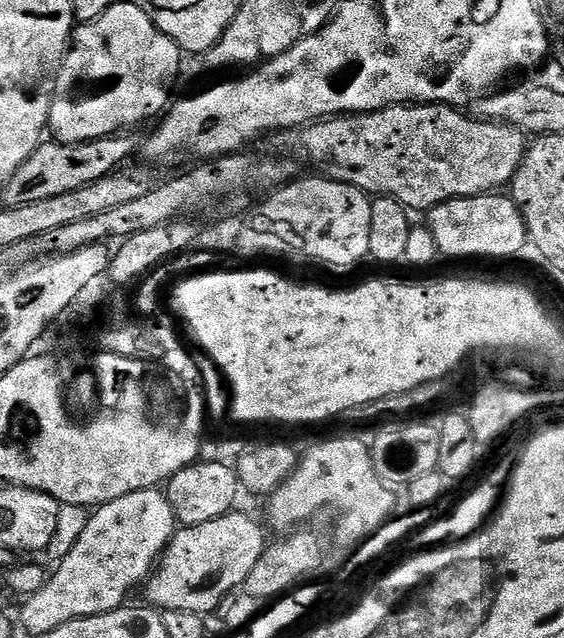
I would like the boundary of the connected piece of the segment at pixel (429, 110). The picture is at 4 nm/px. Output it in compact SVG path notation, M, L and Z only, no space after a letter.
M396 104L392 108L383 108L377 112L357 112L346 116L333 116L323 122L317 122L307 125L299 131L289 130L279 137L280 144L288 152L300 151L310 163L313 164L317 173L323 174L327 179L337 180L343 184L349 184L355 188L361 188L364 192L377 196L393 196L393 198L405 208L415 210L415 208L424 208L431 210L437 204L445 204L448 200L454 200L462 196L483 196L485 194L495 193L503 186L511 185L516 177L516 171L522 161L526 151L525 133L519 132L514 126L509 124L495 124L493 120L477 120L463 116L463 111L446 104L418 104L409 106L406 104Z

